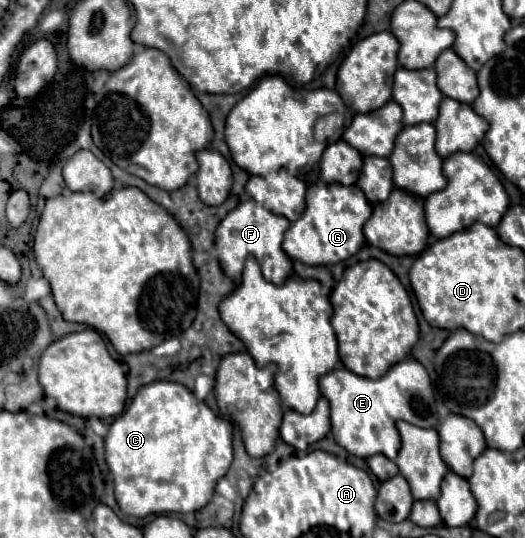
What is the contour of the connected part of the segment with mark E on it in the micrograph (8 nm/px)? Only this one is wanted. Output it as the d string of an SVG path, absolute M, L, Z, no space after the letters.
M413 358L391 366L379 380L357 376L347 368L335 368L319 378L319 390L331 406L331 434L335 442L359 458L385 454L389 460L395 460L399 452L397 420L413 422L421 428L437 426L437 408L429 374L423 364Z

